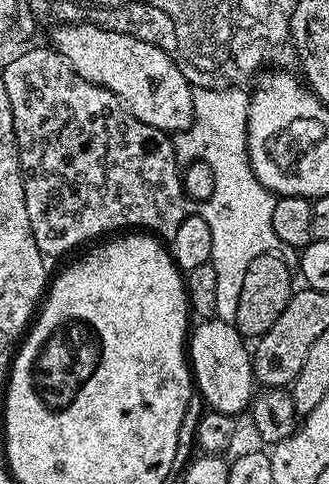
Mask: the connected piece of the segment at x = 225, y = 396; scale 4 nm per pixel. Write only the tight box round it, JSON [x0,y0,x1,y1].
[188,316,256,415]

